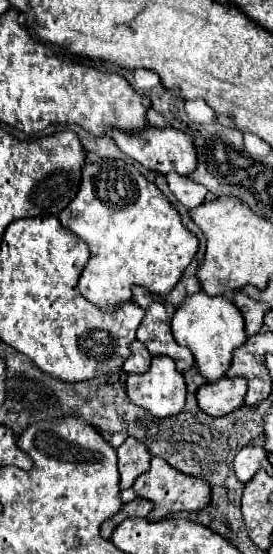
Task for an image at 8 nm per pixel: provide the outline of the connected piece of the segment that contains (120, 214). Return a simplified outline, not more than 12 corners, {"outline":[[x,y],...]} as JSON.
{"outline":[[87,164],[59,214],[87,242],[79,292],[169,294],[199,248],[133,164]]}

